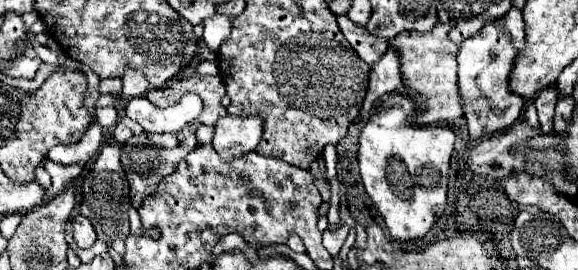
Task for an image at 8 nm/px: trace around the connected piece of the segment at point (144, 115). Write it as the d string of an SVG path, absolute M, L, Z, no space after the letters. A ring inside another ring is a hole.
M193 93L166 109L152 105L146 97L134 97L126 105L126 115L138 121L146 133L176 133L194 121L202 111L202 100Z

